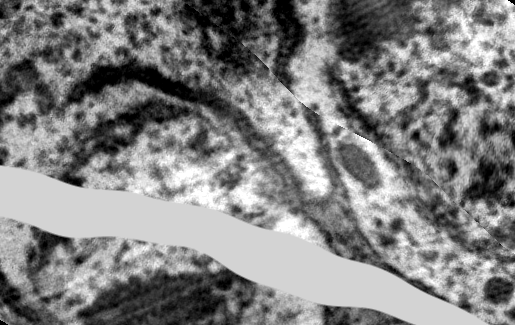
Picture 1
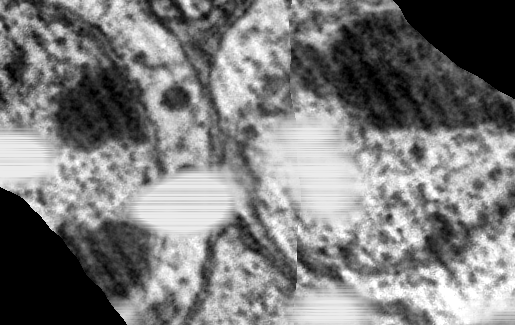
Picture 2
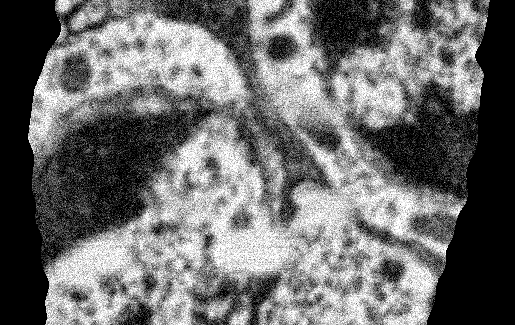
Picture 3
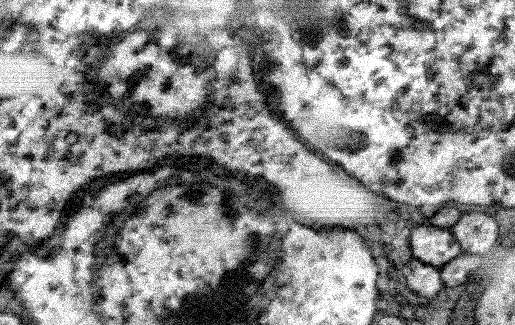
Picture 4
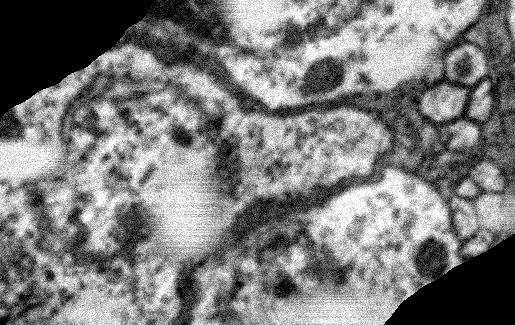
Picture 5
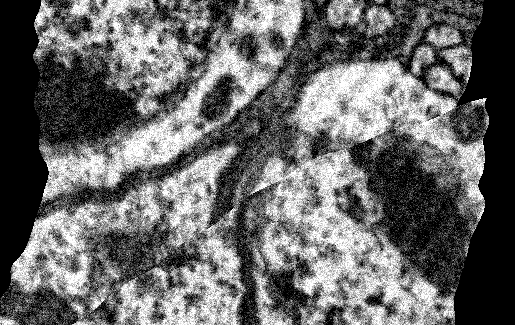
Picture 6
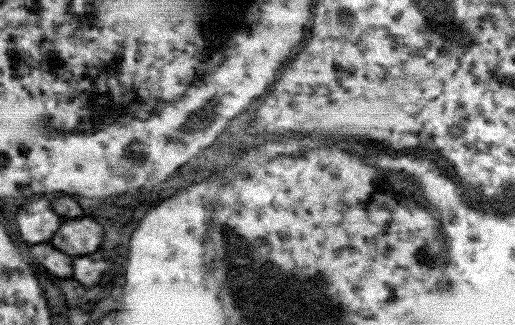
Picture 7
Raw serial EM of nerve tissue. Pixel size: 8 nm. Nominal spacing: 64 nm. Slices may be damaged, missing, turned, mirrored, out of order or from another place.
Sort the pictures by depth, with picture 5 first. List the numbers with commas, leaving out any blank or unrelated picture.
5, 4, 1, 6, 7, 3, 2

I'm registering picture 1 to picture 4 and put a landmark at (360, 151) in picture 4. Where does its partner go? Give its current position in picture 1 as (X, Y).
(372, 196)

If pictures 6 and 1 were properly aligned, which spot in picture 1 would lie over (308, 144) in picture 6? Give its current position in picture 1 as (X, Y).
(280, 217)

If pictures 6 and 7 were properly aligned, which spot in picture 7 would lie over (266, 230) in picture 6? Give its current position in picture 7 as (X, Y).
(332, 167)

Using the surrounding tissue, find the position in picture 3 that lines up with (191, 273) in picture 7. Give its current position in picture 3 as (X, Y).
(156, 83)

